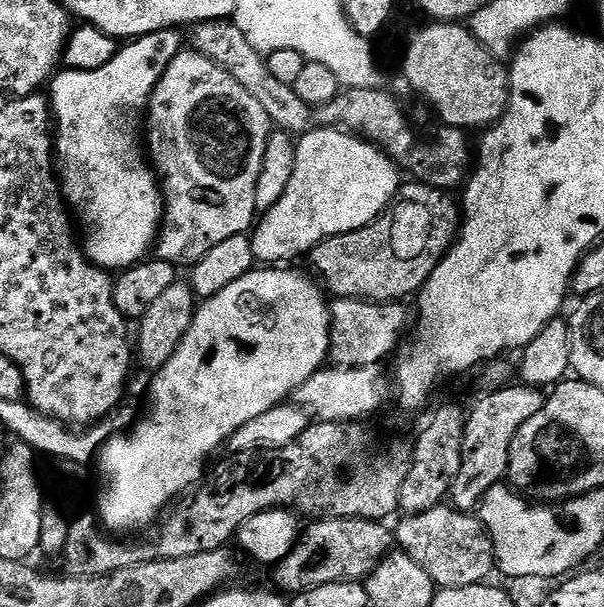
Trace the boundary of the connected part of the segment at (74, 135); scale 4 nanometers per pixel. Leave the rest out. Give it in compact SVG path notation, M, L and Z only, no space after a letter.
M166 29L164 31L156 31L150 35L141 35L135 40L126 42L118 50L117 55L111 57L111 61L107 61L107 65L103 65L103 69L91 69L90 71L71 71L65 69L60 73L54 74L51 82L48 84L47 98L51 104L52 118L55 120L55 167L59 172L59 186L66 204L72 208L75 215L75 210L77 210L78 216L76 215L76 218L79 220L80 230L81 227L85 230L85 239L83 235L83 250L90 263L94 263L96 267L104 267L106 269L131 267L135 263L142 262L150 254L151 248L157 242L163 214L161 184L151 166L150 160L147 158L146 152L143 150L142 132L140 135L137 130L140 127L142 130L143 116L146 114L149 106L149 98L153 95L153 90L157 88L157 82L163 77L167 65L171 65L173 58L181 54L183 50L181 35L182 32L177 29Z

